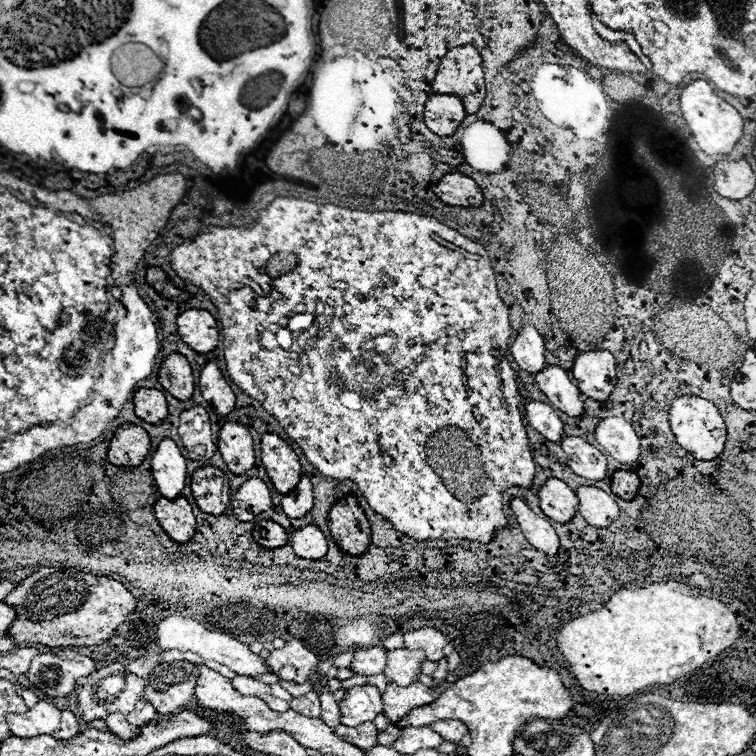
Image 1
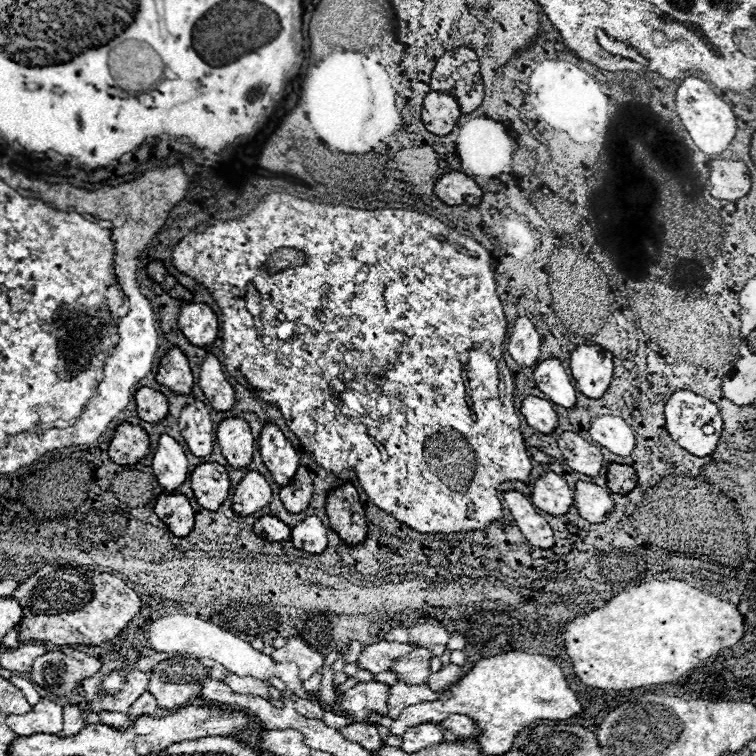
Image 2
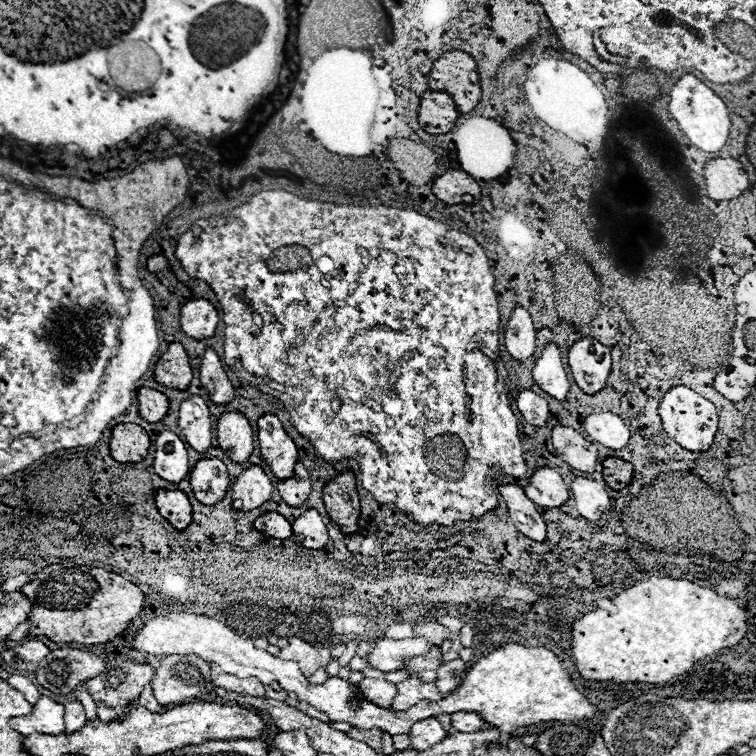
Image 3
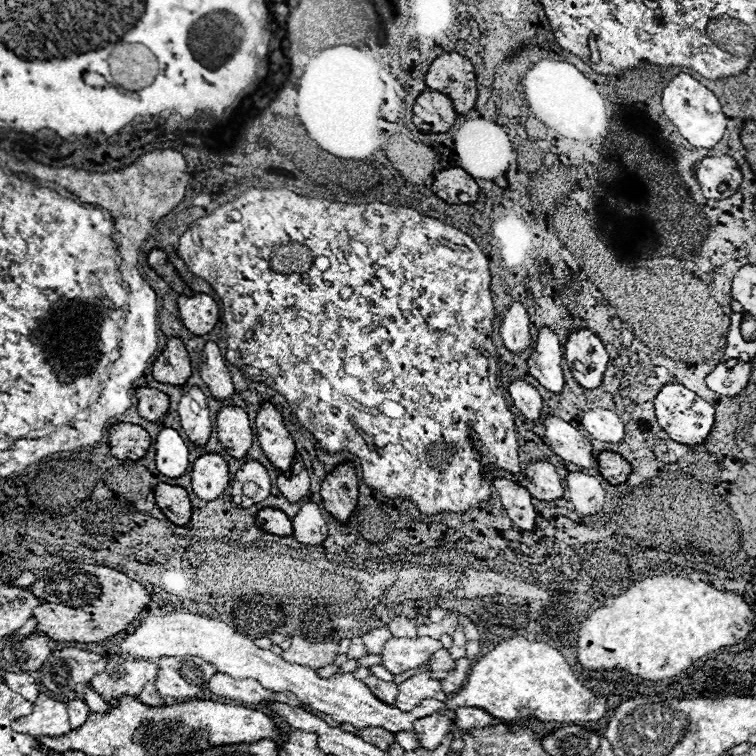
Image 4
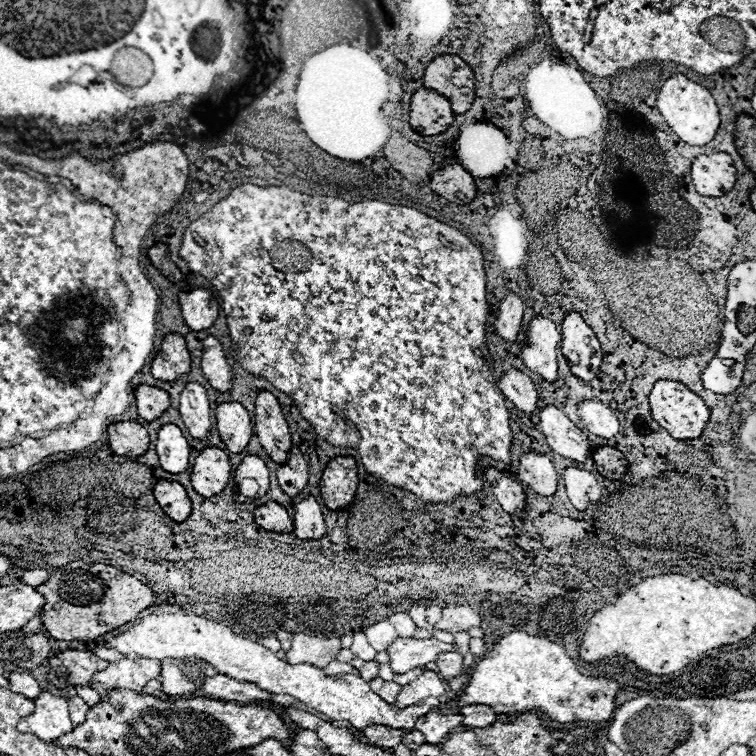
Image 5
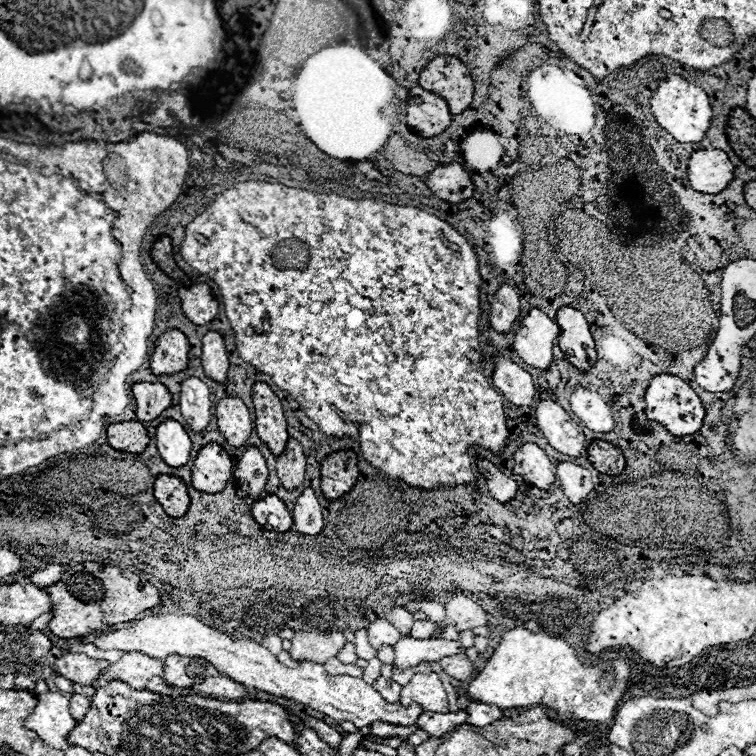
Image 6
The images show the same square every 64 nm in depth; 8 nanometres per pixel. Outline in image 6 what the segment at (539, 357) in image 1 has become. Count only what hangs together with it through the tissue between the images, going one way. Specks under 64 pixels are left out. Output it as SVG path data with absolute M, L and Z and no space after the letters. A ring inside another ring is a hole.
M502 284L500 290L496 292L496 298L492 302L492 314L490 314L490 324L498 332L510 332L518 324L520 318L520 298L514 292L512 286Z

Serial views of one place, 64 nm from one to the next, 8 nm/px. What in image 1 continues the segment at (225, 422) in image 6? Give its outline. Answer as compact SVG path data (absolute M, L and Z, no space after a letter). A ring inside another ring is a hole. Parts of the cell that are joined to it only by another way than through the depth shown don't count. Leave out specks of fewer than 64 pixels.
M236 422L222 426L218 436L218 452L222 454L228 470L236 476L246 474L256 464L252 436L242 424Z

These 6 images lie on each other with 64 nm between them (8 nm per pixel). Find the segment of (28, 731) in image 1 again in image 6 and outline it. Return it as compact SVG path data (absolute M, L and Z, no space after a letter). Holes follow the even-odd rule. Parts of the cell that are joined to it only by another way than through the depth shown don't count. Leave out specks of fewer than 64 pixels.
M44 692L38 696L34 712L24 720L24 728L34 730L48 746L66 750L64 740L76 728L76 720L70 714L70 700L58 692Z

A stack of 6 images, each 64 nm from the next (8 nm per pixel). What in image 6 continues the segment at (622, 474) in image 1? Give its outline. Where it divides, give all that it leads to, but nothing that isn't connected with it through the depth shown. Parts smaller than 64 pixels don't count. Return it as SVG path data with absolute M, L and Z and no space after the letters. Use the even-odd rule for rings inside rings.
M592 440L592 444L588 446L588 460L598 472L608 476L618 476L626 468L624 454L614 444L604 440Z

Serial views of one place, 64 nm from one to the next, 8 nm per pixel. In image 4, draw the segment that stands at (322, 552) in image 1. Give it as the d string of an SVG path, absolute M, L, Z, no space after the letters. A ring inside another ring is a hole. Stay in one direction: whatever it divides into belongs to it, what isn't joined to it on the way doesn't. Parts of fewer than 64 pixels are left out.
M306 502L302 510L292 518L294 538L308 546L318 546L326 540L326 522L320 514L320 508L314 502Z

